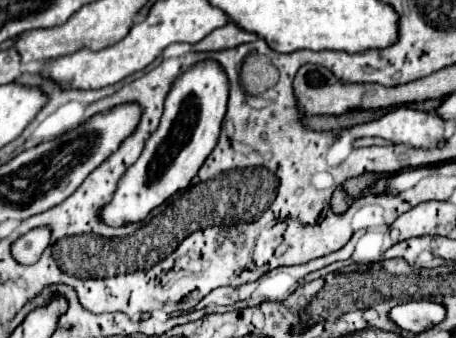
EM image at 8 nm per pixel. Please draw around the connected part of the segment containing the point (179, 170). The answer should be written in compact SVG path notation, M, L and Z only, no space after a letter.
M201 60L185 70L173 82L165 98L165 110L159 128L145 142L139 160L129 166L127 174L123 174L123 178L119 180L111 202L103 206L103 210L99 210L103 222L115 228L143 222L153 208L161 206L177 190L185 190L219 140L227 102L229 78L219 62Z

